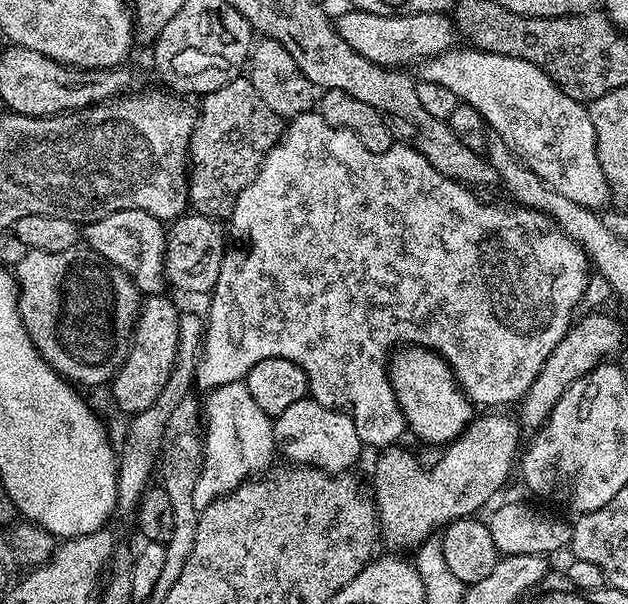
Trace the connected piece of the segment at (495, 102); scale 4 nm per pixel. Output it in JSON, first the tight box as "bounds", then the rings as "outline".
{"bounds":[415,45,610,209],"outline":[[[455,45],[433,58],[422,60],[415,73],[420,82],[446,86],[460,102],[470,104],[539,178],[563,193],[563,197],[575,201],[575,205],[601,209],[605,202],[610,202],[607,177],[603,177],[603,165],[599,165],[595,125],[591,125],[588,106],[567,97],[567,93],[560,91],[537,65],[522,58],[503,57],[468,45]]]}

